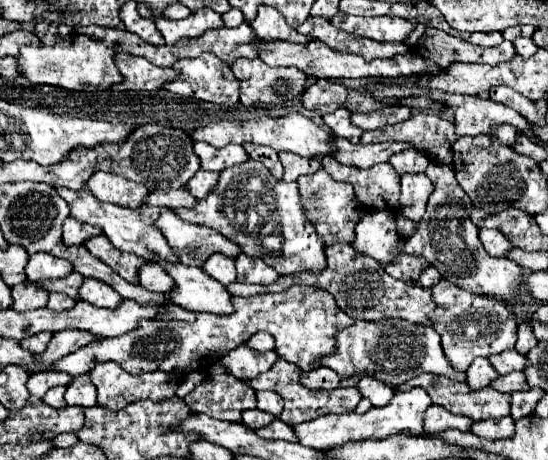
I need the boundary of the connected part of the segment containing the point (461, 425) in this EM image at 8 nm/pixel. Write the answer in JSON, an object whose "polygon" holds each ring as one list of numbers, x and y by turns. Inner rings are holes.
{"polygon":[[431,405,429,411,425,411,425,431,445,431,445,429,459,429,469,431,473,419,467,419,465,415,453,415,451,411,445,411,441,405]]}

